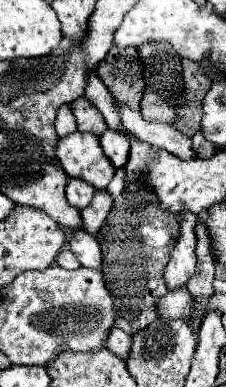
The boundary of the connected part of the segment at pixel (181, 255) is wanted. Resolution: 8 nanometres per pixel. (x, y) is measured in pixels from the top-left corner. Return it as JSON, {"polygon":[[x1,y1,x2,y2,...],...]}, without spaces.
{"polygon":[[182,213,178,217,180,225,180,235,178,241,170,253,170,261,166,265,166,285,168,289,180,289,186,285,186,281,194,275,196,271,196,225,198,225,198,215,196,213]]}

